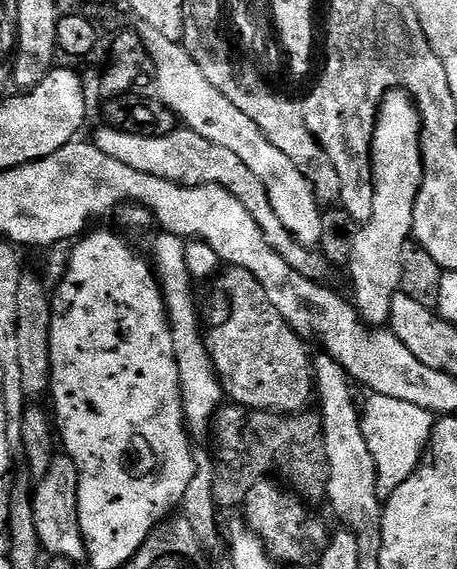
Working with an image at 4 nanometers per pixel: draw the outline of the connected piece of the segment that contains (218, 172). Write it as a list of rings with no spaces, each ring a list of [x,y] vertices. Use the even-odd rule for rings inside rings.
[[[105,124],[99,125],[99,130],[92,135],[92,141],[104,156],[112,156],[112,160],[120,160],[120,164],[128,164],[128,168],[136,168],[136,172],[144,172],[148,176],[160,176],[169,182],[176,182],[179,186],[219,186],[240,202],[252,216],[264,236],[264,240],[296,272],[306,278],[315,280],[325,279],[327,259],[321,253],[311,252],[301,246],[298,241],[280,224],[276,212],[272,209],[272,202],[268,200],[266,189],[252,172],[248,172],[246,165],[220,144],[212,144],[212,140],[204,140],[196,132],[179,128],[168,136],[136,136],[132,132],[120,132],[116,128]]]

